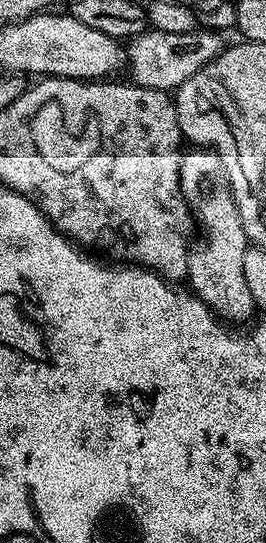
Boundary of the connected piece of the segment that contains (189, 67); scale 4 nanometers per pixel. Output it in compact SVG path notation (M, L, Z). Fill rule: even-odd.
M151 29L144 30L135 36L126 47L126 71L129 71L131 82L138 87L175 92L198 69L210 65L226 47L221 36L211 29L197 29L190 33L162 33Z

